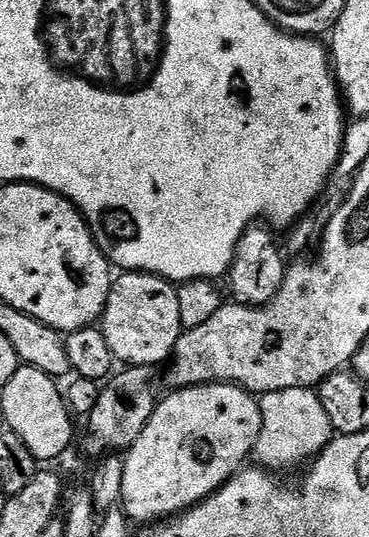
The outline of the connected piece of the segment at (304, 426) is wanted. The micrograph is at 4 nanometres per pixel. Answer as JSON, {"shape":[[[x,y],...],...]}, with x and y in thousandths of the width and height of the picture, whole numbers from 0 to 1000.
{"shape":[[[851,723],[775,724],[715,732],[702,739],[707,758],[707,810],[691,827],[688,849],[702,851],[699,864],[726,877],[767,877],[797,866],[829,868],[846,855],[862,851],[867,840],[897,823],[902,801],[892,788],[892,773],[881,773],[881,758],[870,758],[870,743]]]}

